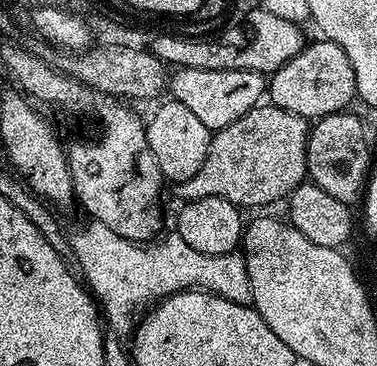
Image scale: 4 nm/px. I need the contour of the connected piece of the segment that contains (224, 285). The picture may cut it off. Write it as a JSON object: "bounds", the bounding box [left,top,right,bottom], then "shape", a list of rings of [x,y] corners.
{"bounds":[70,219,251,339],"shape":[[[89,219],[85,223],[84,228],[70,238],[74,257],[81,262],[81,277],[99,304],[107,329],[120,339],[132,336],[139,314],[151,309],[156,302],[187,289],[202,289],[232,303],[247,305],[251,301],[251,280],[241,253],[197,252],[175,232],[165,233],[149,244],[134,243],[118,236],[101,221]]]}

